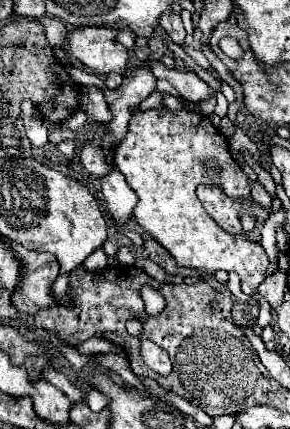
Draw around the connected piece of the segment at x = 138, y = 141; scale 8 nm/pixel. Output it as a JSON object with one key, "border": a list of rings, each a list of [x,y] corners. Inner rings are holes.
{"border":[[[166,105],[134,113],[124,141],[114,149],[114,165],[124,173],[126,183],[138,195],[134,207],[136,221],[170,251],[178,265],[210,273],[218,269],[234,271],[242,279],[242,291],[246,295],[256,293],[270,263],[266,261],[264,247],[246,239],[246,235],[234,237],[222,231],[196,197],[196,187],[202,183],[218,185],[231,198],[251,197],[248,175],[232,157],[228,139],[208,117],[186,109],[170,111]]]}

